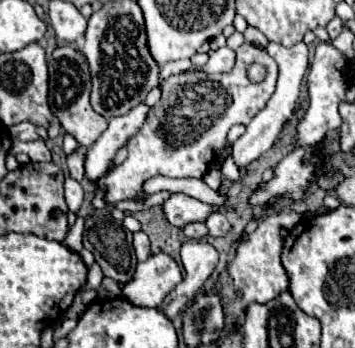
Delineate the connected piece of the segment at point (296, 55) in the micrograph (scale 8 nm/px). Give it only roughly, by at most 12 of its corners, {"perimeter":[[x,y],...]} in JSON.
{"perimeter":[[269,42],[279,80],[233,144],[241,170],[273,146],[293,114],[309,68],[305,42]]}

